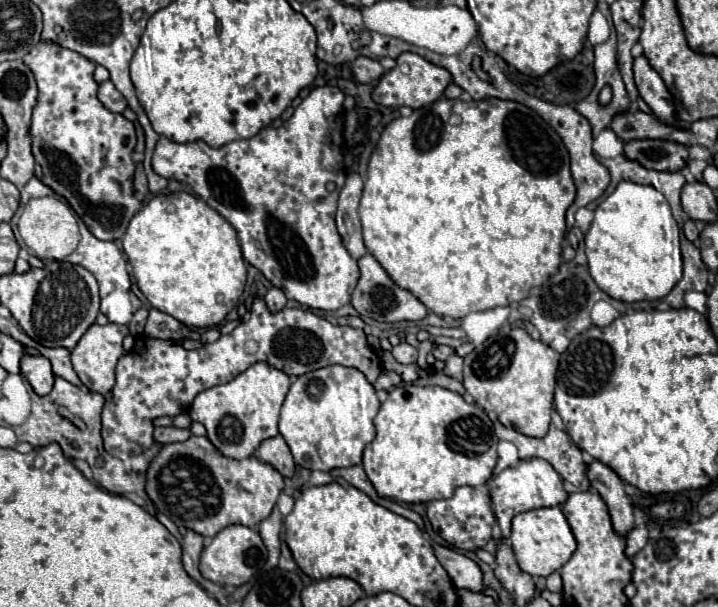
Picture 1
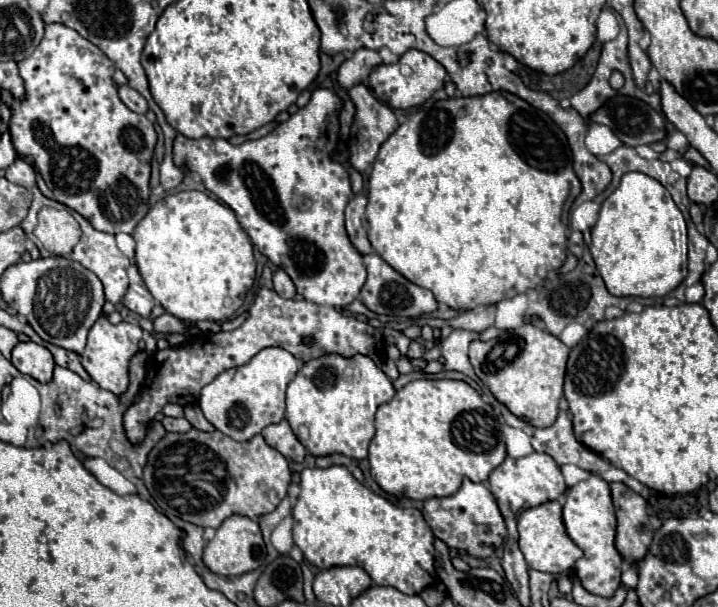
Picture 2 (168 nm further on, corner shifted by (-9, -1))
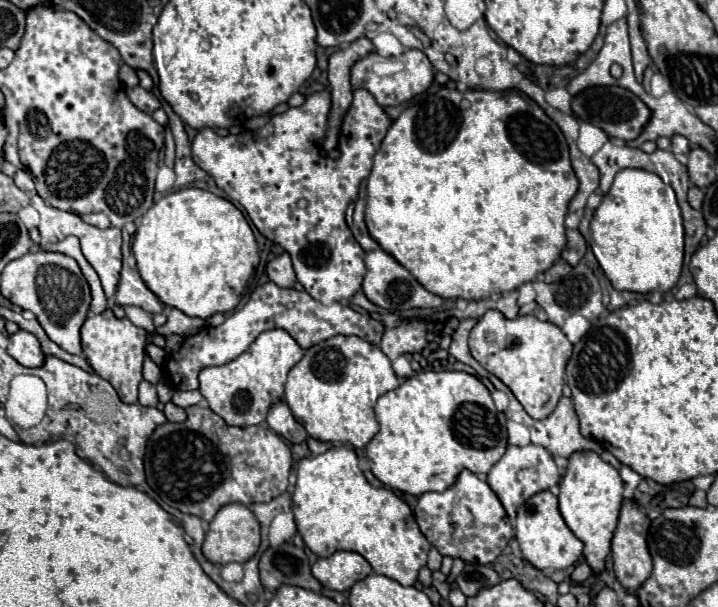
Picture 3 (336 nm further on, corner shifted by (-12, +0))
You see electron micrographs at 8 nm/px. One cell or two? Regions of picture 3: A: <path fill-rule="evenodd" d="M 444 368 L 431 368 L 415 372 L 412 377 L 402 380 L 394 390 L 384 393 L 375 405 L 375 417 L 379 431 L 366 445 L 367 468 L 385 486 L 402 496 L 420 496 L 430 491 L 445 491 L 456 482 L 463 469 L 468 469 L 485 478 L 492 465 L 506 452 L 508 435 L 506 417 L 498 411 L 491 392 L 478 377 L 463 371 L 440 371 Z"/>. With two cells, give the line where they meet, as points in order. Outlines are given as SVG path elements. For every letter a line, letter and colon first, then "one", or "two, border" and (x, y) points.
A: one

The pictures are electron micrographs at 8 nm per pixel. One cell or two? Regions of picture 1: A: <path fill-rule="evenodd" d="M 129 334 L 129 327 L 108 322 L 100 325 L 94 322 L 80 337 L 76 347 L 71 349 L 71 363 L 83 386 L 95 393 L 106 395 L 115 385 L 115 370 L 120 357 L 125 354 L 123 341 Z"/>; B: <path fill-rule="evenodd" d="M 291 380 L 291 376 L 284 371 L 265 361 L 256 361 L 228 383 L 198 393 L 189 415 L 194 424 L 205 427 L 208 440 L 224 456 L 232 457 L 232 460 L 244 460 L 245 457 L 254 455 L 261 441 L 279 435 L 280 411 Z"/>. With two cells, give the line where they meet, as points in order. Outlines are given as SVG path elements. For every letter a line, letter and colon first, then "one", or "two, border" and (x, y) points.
A: one
B: one

